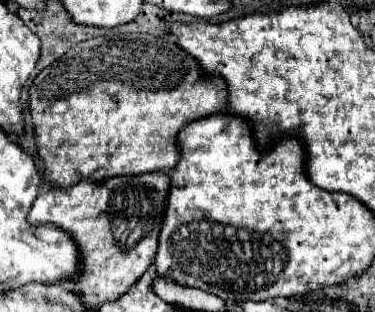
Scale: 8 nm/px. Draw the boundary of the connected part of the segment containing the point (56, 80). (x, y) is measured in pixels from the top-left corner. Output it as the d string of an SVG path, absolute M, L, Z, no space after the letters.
M109 34L71 46L55 64L41 70L29 88L29 112L37 158L45 162L43 178L59 190L81 180L107 180L145 172L169 172L179 160L177 132L191 120L225 108L225 80L203 78L197 62L171 36Z

